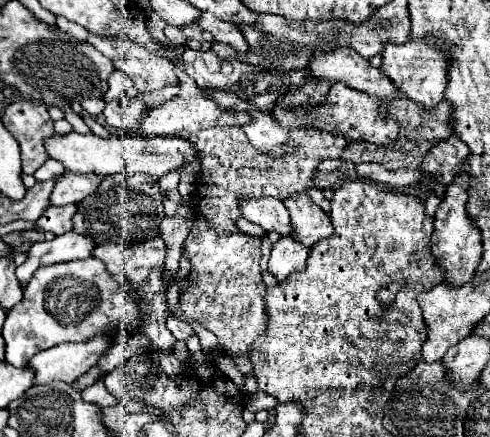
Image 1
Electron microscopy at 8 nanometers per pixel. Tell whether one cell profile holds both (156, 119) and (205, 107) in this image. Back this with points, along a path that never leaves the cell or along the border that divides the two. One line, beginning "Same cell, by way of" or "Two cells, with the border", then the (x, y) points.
Same cell, by way of (164, 123)

